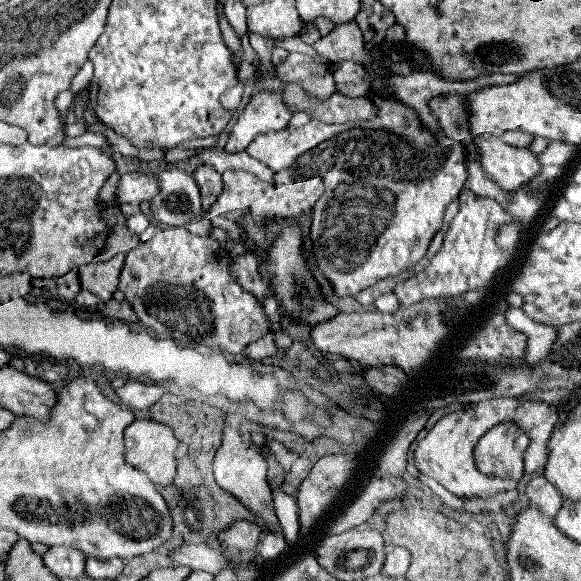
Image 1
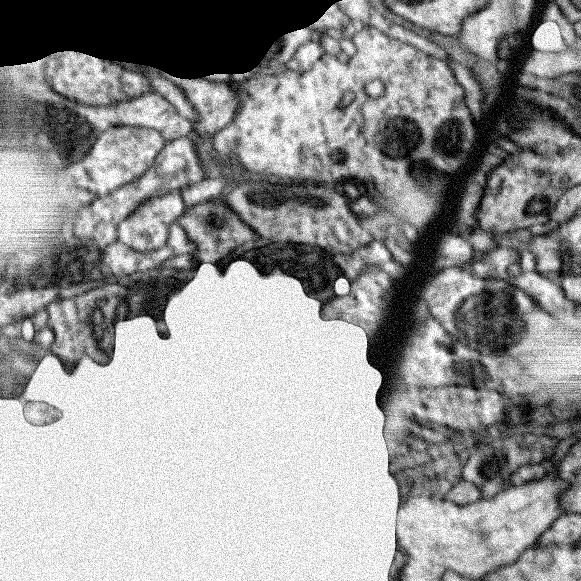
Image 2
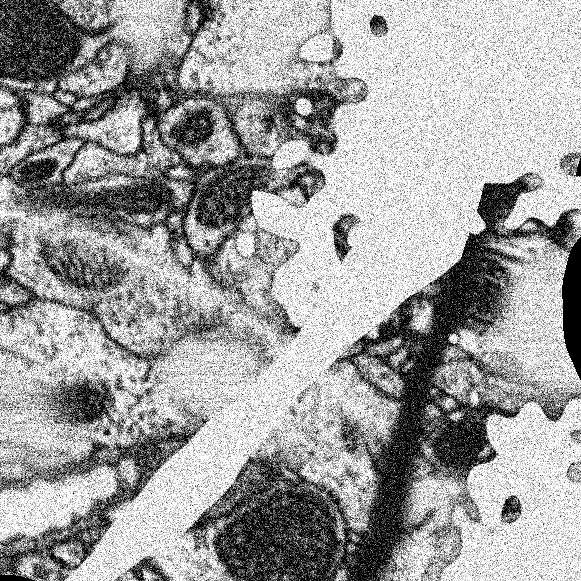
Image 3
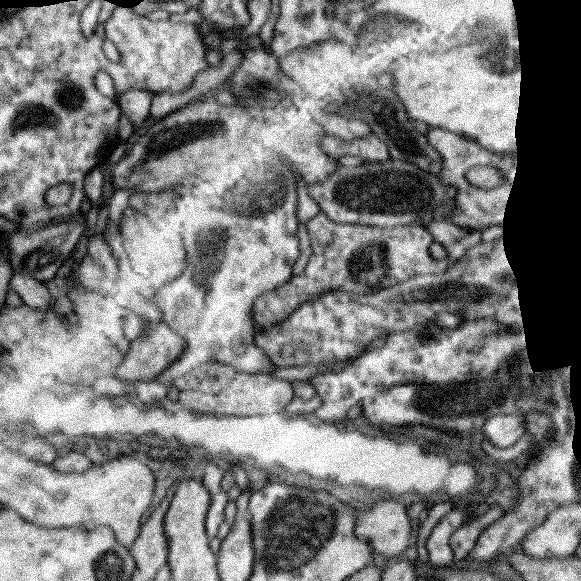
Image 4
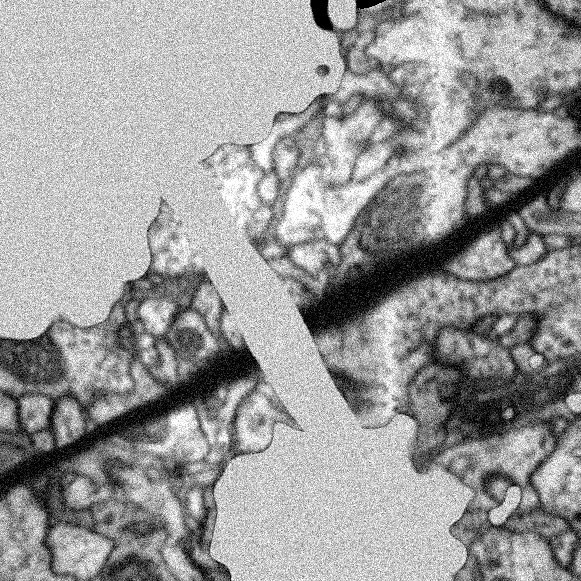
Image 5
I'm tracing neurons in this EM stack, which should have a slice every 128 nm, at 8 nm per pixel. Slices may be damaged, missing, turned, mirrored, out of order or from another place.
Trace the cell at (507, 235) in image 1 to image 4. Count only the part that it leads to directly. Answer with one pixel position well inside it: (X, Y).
(379, 194)

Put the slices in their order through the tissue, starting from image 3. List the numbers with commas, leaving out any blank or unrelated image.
3, 2, 4, 1, 5

